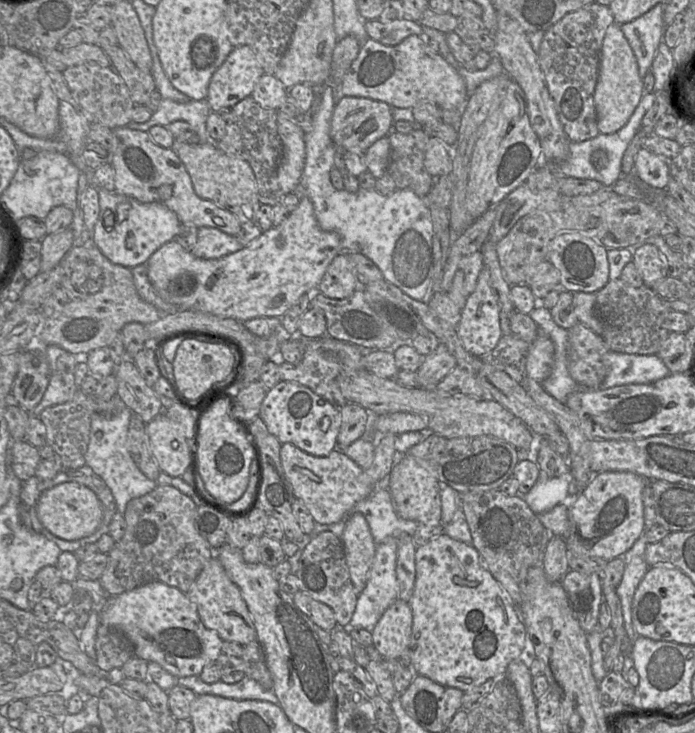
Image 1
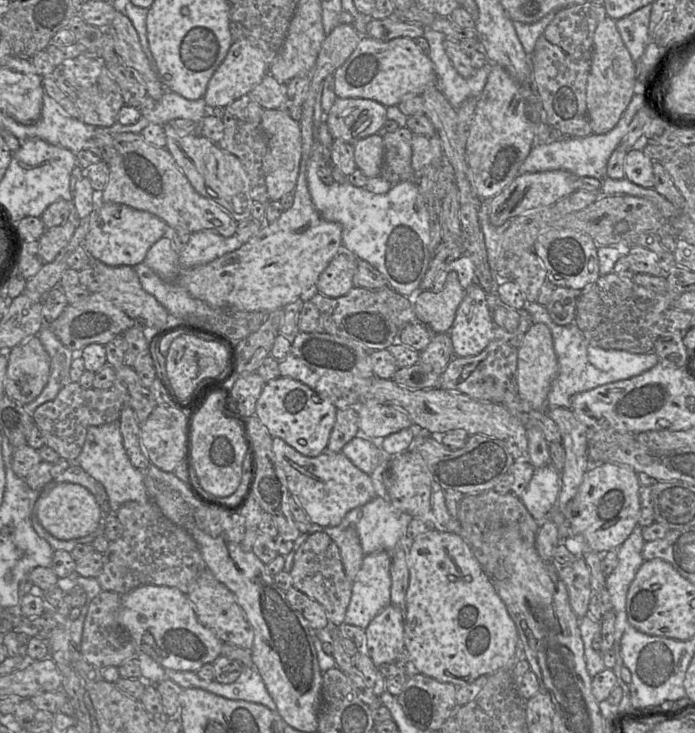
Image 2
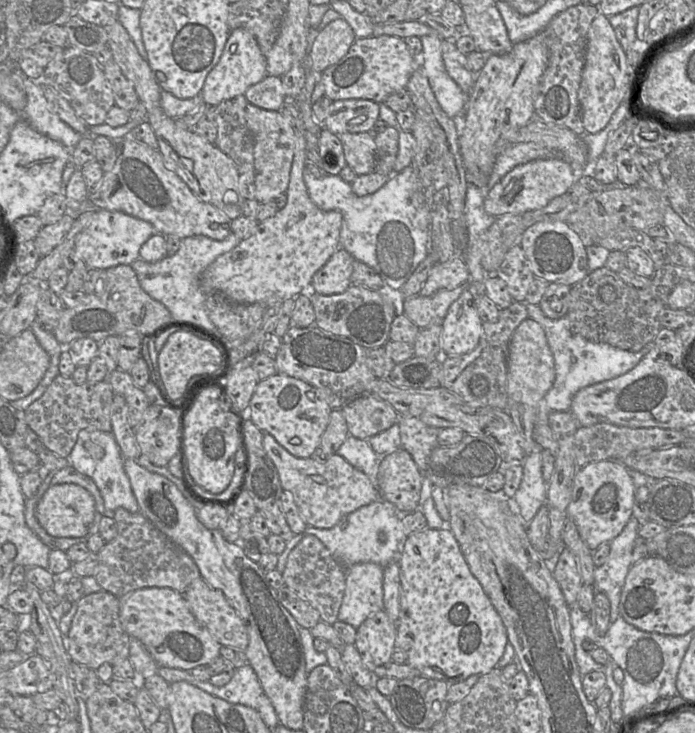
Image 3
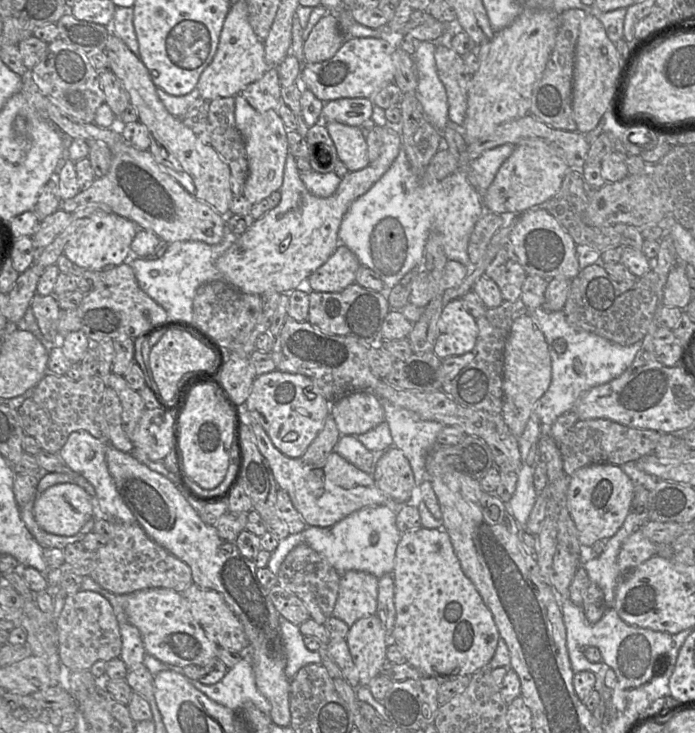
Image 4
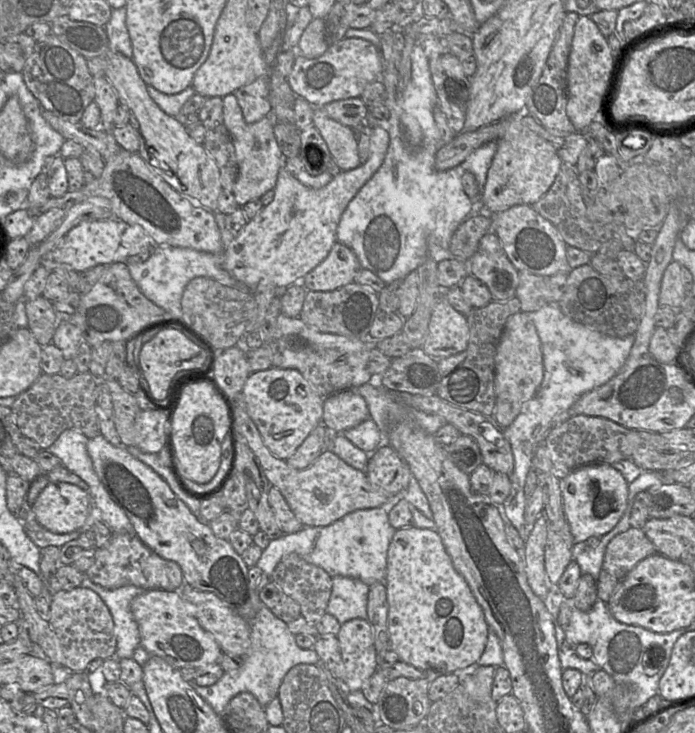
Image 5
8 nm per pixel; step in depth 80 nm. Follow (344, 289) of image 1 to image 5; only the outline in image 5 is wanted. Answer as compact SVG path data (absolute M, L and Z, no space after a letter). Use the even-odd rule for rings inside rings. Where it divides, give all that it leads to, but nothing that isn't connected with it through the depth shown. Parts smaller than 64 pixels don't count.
M336 241L327 257L304 277L305 287L312 291L333 291L355 282L362 270L357 255Z

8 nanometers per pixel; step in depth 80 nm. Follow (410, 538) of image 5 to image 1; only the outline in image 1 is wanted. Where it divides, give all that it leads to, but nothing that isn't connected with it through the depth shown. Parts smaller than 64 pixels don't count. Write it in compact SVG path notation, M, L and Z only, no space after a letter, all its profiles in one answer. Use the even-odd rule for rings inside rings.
M442 534L425 545L419 546L415 552L415 584L409 600L413 616L411 639L408 648L411 650L412 668L415 673L425 676L432 681L465 692L494 677L503 677L510 662L517 659L525 647L526 629L521 620L519 605L515 605L511 596L495 580L484 566L478 551L464 542Z

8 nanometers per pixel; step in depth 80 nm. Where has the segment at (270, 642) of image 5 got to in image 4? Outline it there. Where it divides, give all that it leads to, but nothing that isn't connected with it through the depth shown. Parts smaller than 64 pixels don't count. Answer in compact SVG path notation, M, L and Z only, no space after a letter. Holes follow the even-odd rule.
M280 615L282 647L286 657L285 674L292 680L297 672L309 664L321 664L318 651L310 651L303 642L299 626L292 624ZM248 645L240 653L240 662L229 669L220 682L205 685L198 680L190 680L190 683L212 701L232 711L238 712L244 703L251 702L261 712L269 715L271 705L256 686Z

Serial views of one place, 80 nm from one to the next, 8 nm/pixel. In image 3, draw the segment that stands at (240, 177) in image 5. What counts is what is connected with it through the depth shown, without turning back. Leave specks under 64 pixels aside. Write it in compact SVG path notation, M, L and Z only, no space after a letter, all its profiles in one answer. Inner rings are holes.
M251 103L246 107L246 124L254 141L255 200L259 203L270 202L288 188L296 132L279 111L265 110Z

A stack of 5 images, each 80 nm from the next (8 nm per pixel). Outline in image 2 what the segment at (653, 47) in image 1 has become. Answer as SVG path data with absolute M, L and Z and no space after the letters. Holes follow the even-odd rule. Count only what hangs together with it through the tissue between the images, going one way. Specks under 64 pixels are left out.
M652 4L615 20L617 29L634 63L638 61L650 42L649 25Z

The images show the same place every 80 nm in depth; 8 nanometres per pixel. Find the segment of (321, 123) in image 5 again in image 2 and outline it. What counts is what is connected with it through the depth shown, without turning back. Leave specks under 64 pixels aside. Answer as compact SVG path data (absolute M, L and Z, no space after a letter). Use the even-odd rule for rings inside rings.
M370 135L355 142L353 147L357 168L368 178L379 176L384 157L382 136Z

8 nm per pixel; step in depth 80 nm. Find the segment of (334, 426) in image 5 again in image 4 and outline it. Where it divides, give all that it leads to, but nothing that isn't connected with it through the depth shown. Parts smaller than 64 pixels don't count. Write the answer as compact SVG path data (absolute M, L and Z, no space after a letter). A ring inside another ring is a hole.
M372 391L347 394L330 404L341 435L357 436L375 428L385 420L380 398Z

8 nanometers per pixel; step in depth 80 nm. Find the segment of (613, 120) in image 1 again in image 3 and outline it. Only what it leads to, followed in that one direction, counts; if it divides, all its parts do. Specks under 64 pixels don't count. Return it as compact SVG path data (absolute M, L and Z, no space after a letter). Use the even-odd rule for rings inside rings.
M599 13L588 31L585 65L578 91L581 117L586 133L603 130L624 100L630 96L631 81L629 64L625 51L606 15Z

